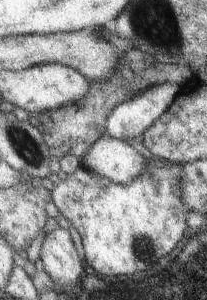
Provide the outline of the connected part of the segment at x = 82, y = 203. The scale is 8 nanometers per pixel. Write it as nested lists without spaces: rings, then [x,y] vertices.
[[[147,158],[147,172],[143,176],[131,180],[129,184],[120,185],[109,182],[96,172],[79,167],[65,180],[57,185],[48,185],[49,198],[59,208],[59,212],[75,227],[81,236],[88,271],[99,276],[127,276],[135,272],[145,272],[156,264],[160,258],[167,256],[185,236],[187,214],[191,212],[183,204],[183,196],[179,194],[179,178],[183,176],[185,164],[164,162]]]

